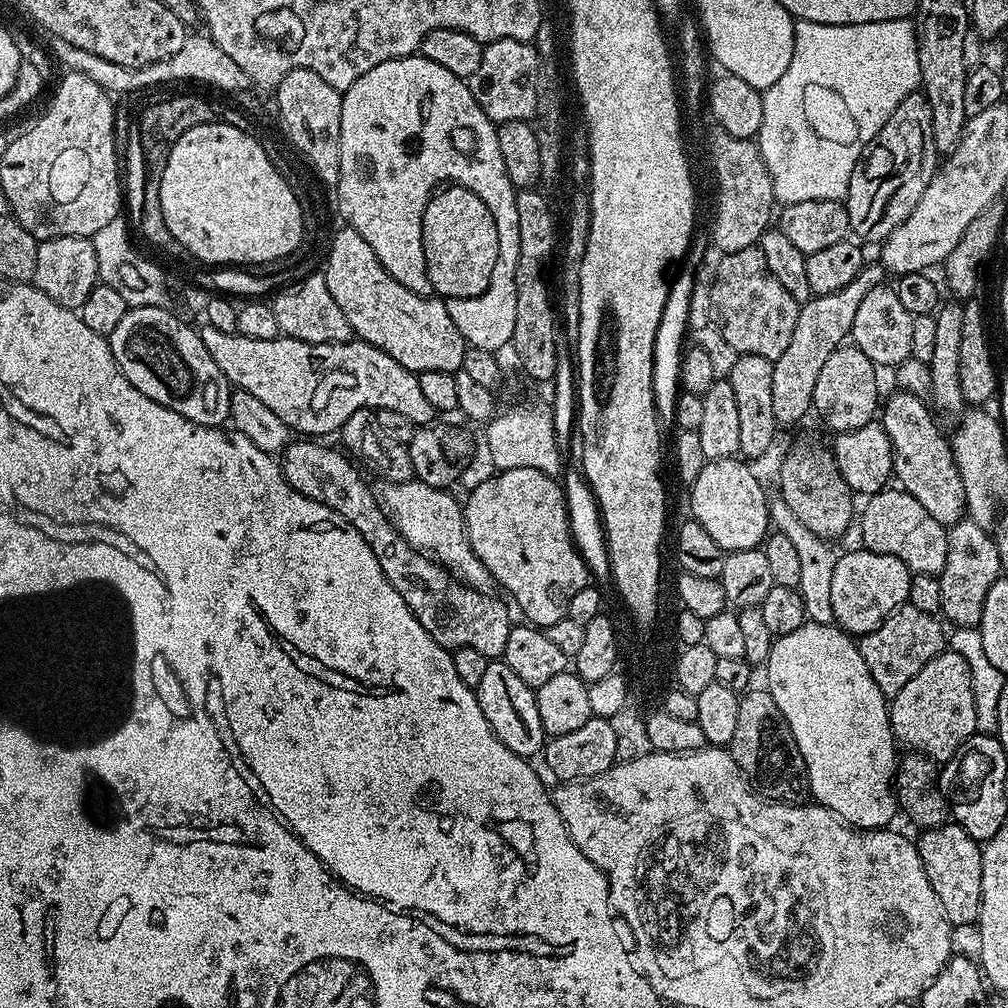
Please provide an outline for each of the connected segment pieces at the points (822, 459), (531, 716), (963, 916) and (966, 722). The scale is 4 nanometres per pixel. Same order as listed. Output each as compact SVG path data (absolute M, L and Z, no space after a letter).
M796 444L784 456L780 464L780 492L779 499L786 502L793 511L794 516L802 522L803 526L812 530L827 542L834 541L848 527L853 527L854 512L852 516L852 488L842 478L836 465L831 447L819 448L816 444Z
M493 659L482 673L482 682L475 688L478 706L482 706L482 714L486 722L494 730L494 734L506 747L514 750L514 754L525 758L539 753L546 743L542 730L542 718L538 718L538 702L533 688L526 686L510 666L504 664L503 659Z
M945 822L936 828L926 828L919 833L920 837L915 837L914 843L918 854L922 858L922 866L930 878L930 886L934 886L934 894L938 894L938 902L942 902L942 910L946 914L949 924L959 926L959 924L975 925L980 918L980 903L982 902L982 848L962 826L955 822Z
M945 650L937 654L890 700L892 734L905 749L943 762L972 736L977 735L970 668L962 654Z

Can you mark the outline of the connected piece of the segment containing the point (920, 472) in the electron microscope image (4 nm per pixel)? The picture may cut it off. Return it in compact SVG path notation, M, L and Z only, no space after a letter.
M896 390L892 397L885 399L882 404L882 411L878 416L880 423L886 430L886 434L892 443L892 471L899 487L905 492L909 492L933 518L938 518L938 522L945 526L951 526L965 519L966 505L964 503L964 483L962 474L958 474L956 460L952 456L952 445L947 435L940 433L940 428L936 425L937 417L933 409L927 403L924 404L919 395L914 393Z

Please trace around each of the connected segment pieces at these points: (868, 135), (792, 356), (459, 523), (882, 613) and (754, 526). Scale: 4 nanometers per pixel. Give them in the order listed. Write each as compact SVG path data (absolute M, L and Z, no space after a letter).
M911 19L887 20L886 22L866 22L865 24L823 24L809 20L796 20L794 30L794 54L790 58L790 66L786 66L786 74L774 82L774 86L763 89L762 126L758 133L758 147L766 162L766 170L772 179L774 194L781 205L794 202L810 202L811 200L844 200L848 195L850 174L858 167L867 147L875 141L876 135L886 126L890 114L898 110L900 103L913 95L921 87L920 67L918 66L918 42L916 26Z
M865 263L863 270L842 290L834 290L834 294L813 296L812 299L799 305L800 313L794 325L794 334L782 356L772 365L772 385L774 386L774 418L777 425L796 424L807 412L813 411L812 395L818 382L818 370L822 370L822 362L834 354L834 350L849 339L854 326L854 314L858 314L858 306L870 290L881 287L885 283L886 273L879 263Z
M415 478L401 484L385 483L383 487L384 489L379 489L378 492L380 508L388 515L388 521L399 530L400 536L407 544L432 557L437 564L441 564L456 579L470 585L471 588L488 590L493 587L490 570L482 566L478 554L474 554L468 541L461 501L456 501L451 496L451 491L426 486Z
M867 550L859 551L848 552L845 556L843 554L837 555L830 593L830 606L833 607L832 620L845 632L856 638L865 636L867 632L878 630L878 626L882 626L882 622L886 622L889 614L899 604L907 601L910 582L914 575L902 562L902 558L894 558L890 554L878 554Z
M740 458L709 460L702 466L702 474L690 485L691 519L696 520L726 554L759 548L770 532L769 493L764 493L759 478L743 463L747 464Z

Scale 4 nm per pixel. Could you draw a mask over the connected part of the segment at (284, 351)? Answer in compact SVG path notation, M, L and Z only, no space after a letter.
M207 326L199 329L202 342L206 350L218 362L218 370L222 370L224 377L229 384L236 388L246 390L258 398L293 433L299 434L304 438L328 438L331 434L339 433L344 427L346 418L363 408L392 408L398 414L410 418L410 422L416 425L433 423L434 413L430 406L430 401L422 394L418 387L417 373L406 370L398 362L390 358L382 350L370 346L366 341L353 338L341 344L311 344L295 340L286 335L279 335L275 340L259 340L258 338L246 338L239 332L234 334L222 334L222 330L214 330Z

